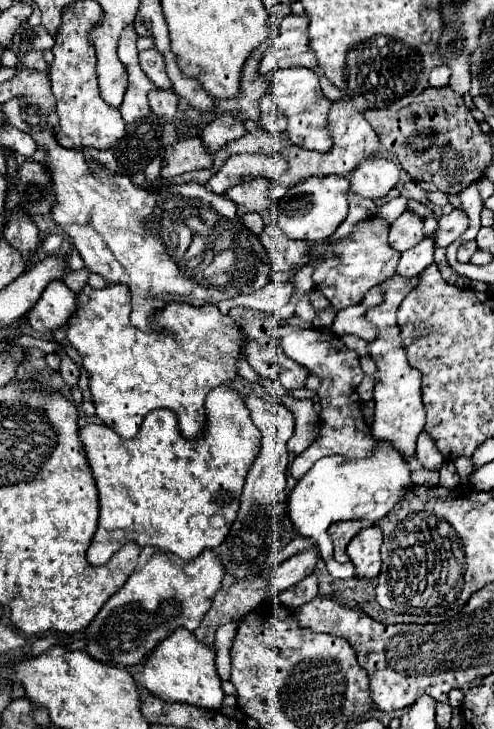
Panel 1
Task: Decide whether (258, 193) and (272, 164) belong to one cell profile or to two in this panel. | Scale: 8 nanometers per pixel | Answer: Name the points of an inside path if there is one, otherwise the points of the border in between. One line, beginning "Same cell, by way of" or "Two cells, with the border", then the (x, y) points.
Two cells, with the border (224, 194), (226, 189), (235, 187), (240, 183), (247, 183), (258, 177), (264, 177), (269, 182)

